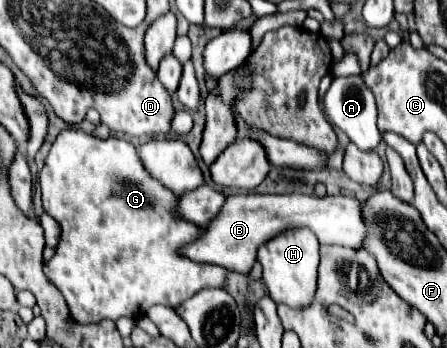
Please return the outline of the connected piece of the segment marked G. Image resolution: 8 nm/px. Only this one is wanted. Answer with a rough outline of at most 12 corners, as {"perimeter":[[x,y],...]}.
{"perimeter":[[61,130],[45,276],[79,324],[219,288],[137,148]]}

